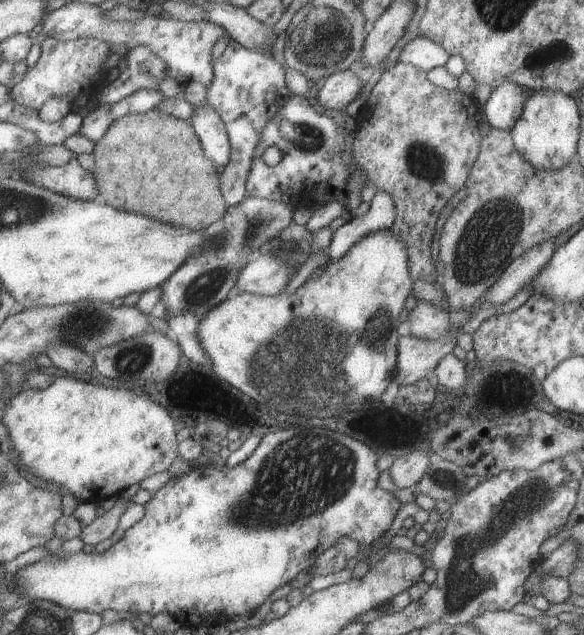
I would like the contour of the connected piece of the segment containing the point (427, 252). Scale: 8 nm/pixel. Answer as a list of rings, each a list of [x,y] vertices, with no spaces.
[[[399,62],[382,75],[371,96],[368,103],[371,112],[367,110],[369,118],[361,121],[361,134],[353,144],[353,154],[369,174],[371,183],[379,191],[389,192],[397,202],[399,216],[393,230],[409,246],[413,278],[437,283],[440,276],[436,272],[436,263],[433,262],[431,254],[435,223],[449,200],[464,188],[480,156],[482,136],[477,115],[483,112],[483,108],[472,95],[464,94],[459,88],[449,90],[437,86],[429,80],[424,69],[403,62]]]

